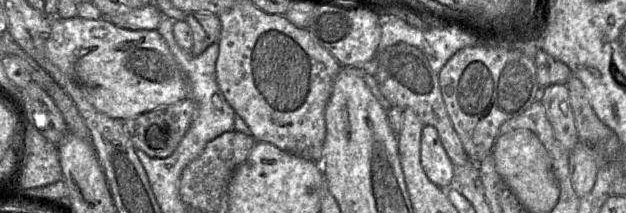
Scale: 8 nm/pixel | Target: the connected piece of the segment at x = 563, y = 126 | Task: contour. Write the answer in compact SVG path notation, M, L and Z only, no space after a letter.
M553 84L542 88L540 102L544 106L554 136L570 151L579 138L566 84Z

